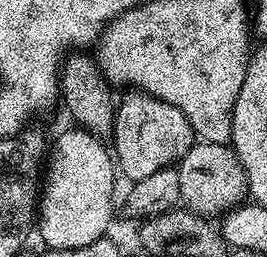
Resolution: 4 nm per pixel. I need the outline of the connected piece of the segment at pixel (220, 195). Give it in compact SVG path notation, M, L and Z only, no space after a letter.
M192 142L177 164L180 175L180 197L190 210L204 217L217 217L248 198L245 169L234 150L226 143Z

